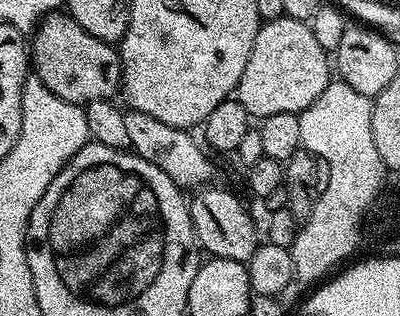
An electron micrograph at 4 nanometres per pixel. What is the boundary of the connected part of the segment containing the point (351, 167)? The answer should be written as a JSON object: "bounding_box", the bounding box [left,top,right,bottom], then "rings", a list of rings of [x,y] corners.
{"bounding_box":[290,80,384,283],"rings":[[[332,80],[324,88],[324,92],[316,96],[314,103],[298,115],[303,147],[311,150],[315,157],[325,155],[333,170],[329,190],[326,190],[325,198],[319,202],[314,218],[308,216],[304,219],[296,240],[290,245],[294,276],[299,283],[317,283],[325,279],[335,269],[333,266],[337,262],[345,263],[345,258],[363,241],[364,237],[358,232],[359,219],[384,181],[380,152],[376,152],[376,140],[370,138],[371,100],[368,96],[356,92],[356,88],[352,88],[348,83]]]}

